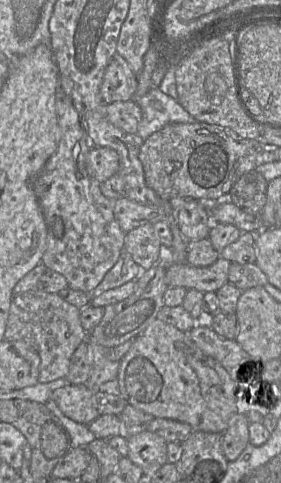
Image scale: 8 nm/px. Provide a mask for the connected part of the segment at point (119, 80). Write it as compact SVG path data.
M115 53L105 69L100 94L105 104L134 99L137 75L128 62Z

